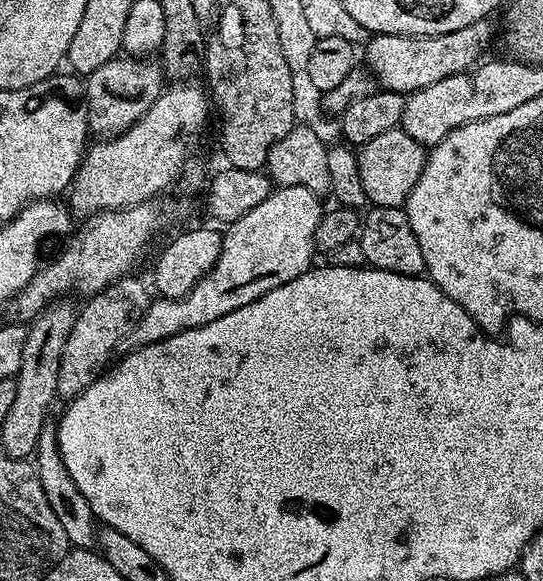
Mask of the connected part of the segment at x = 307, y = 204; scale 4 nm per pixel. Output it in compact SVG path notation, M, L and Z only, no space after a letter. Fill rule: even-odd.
M278 186L271 191L260 206L248 210L244 218L225 229L222 238L222 253L212 270L188 294L175 300L151 299L148 310L131 327L128 340L131 345L155 344L164 338L172 338L184 330L208 326L240 306L248 306L256 298L292 282L311 267L310 259L316 256L314 235L324 211L318 205L319 193L304 186Z

